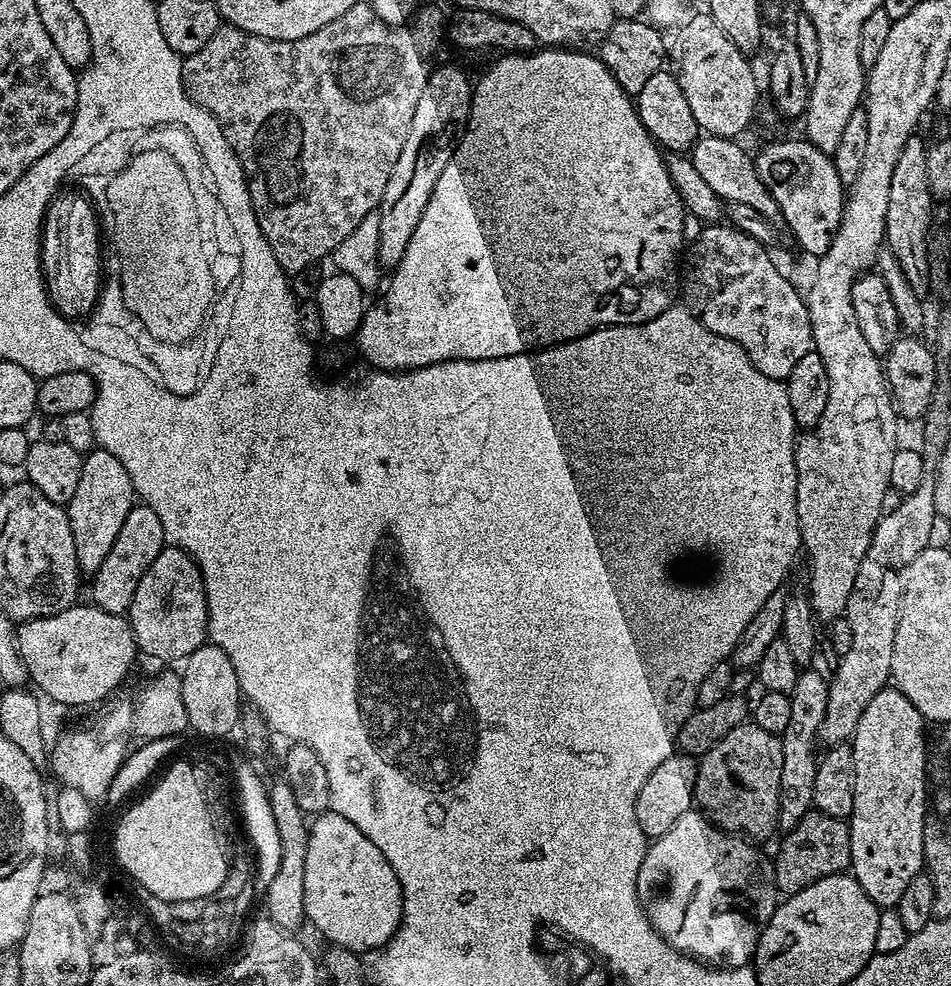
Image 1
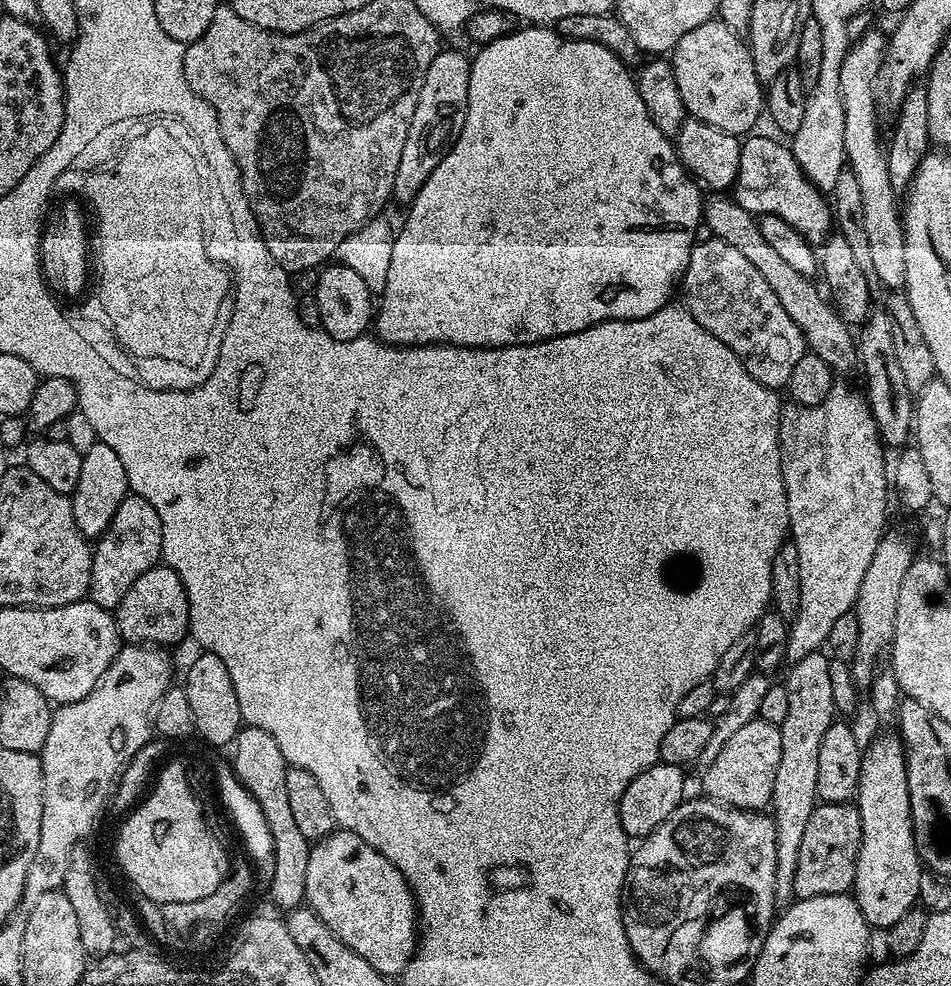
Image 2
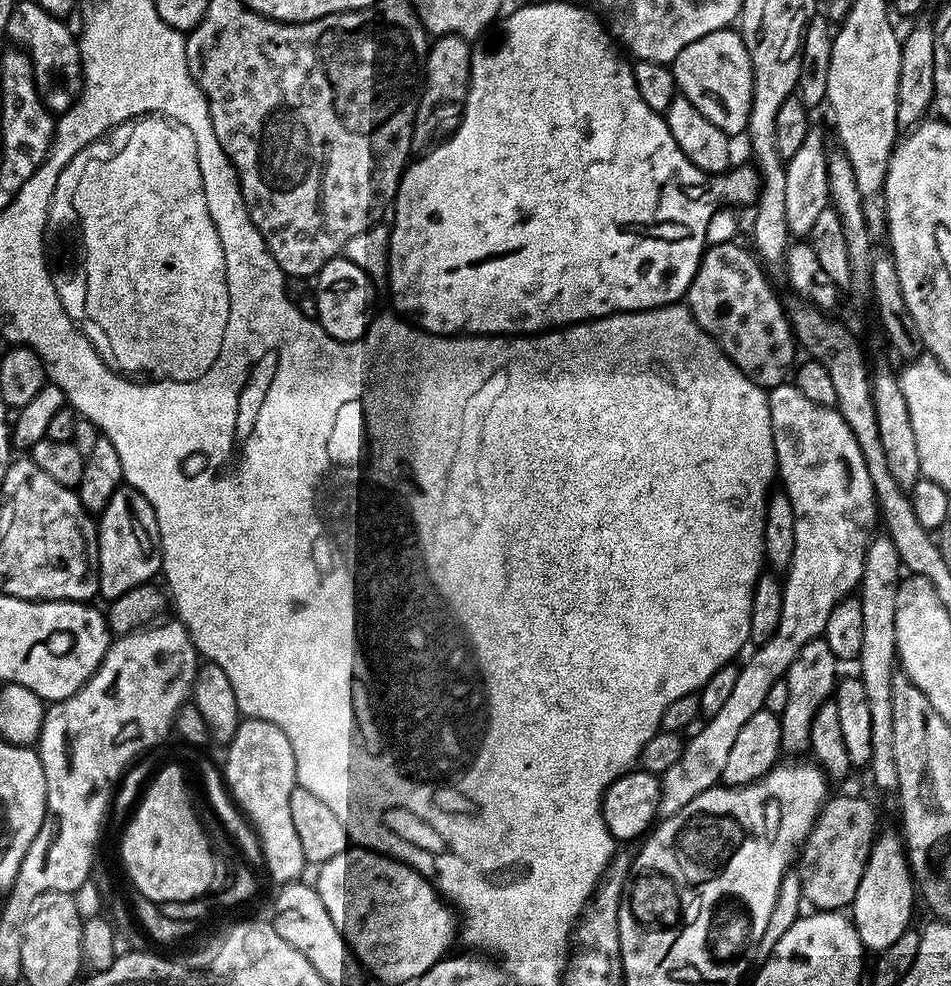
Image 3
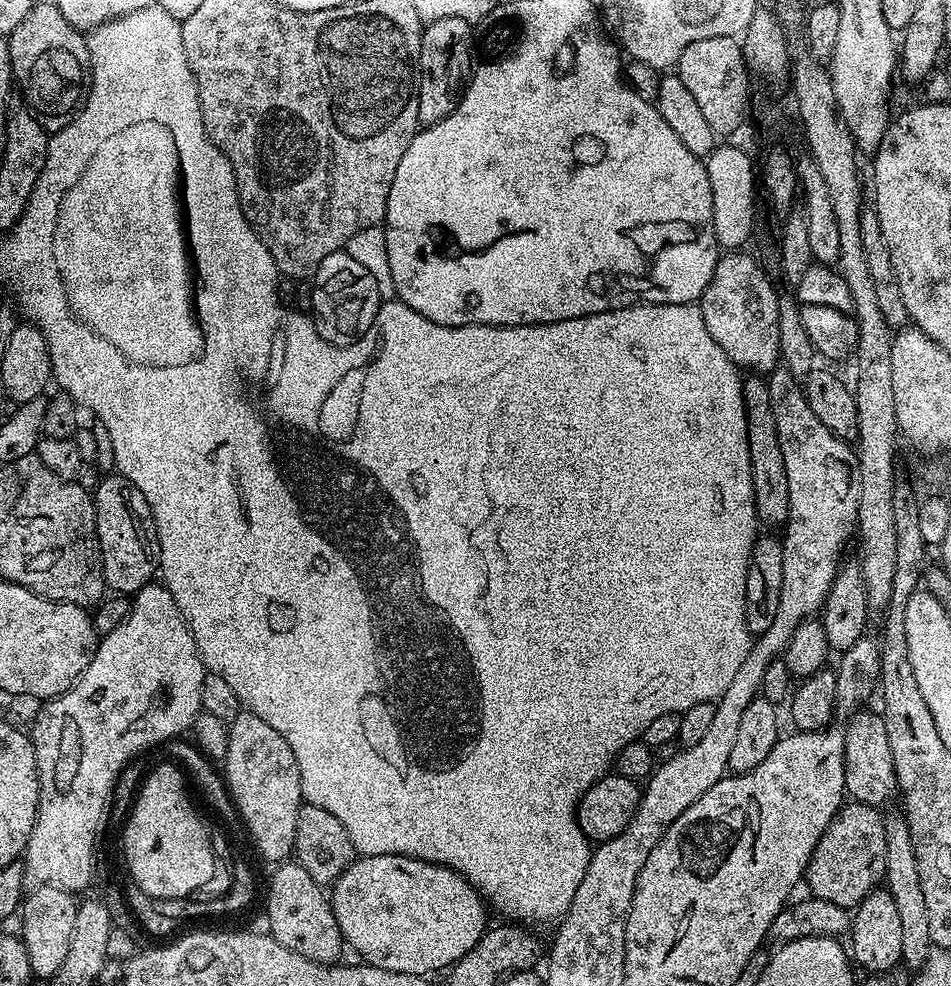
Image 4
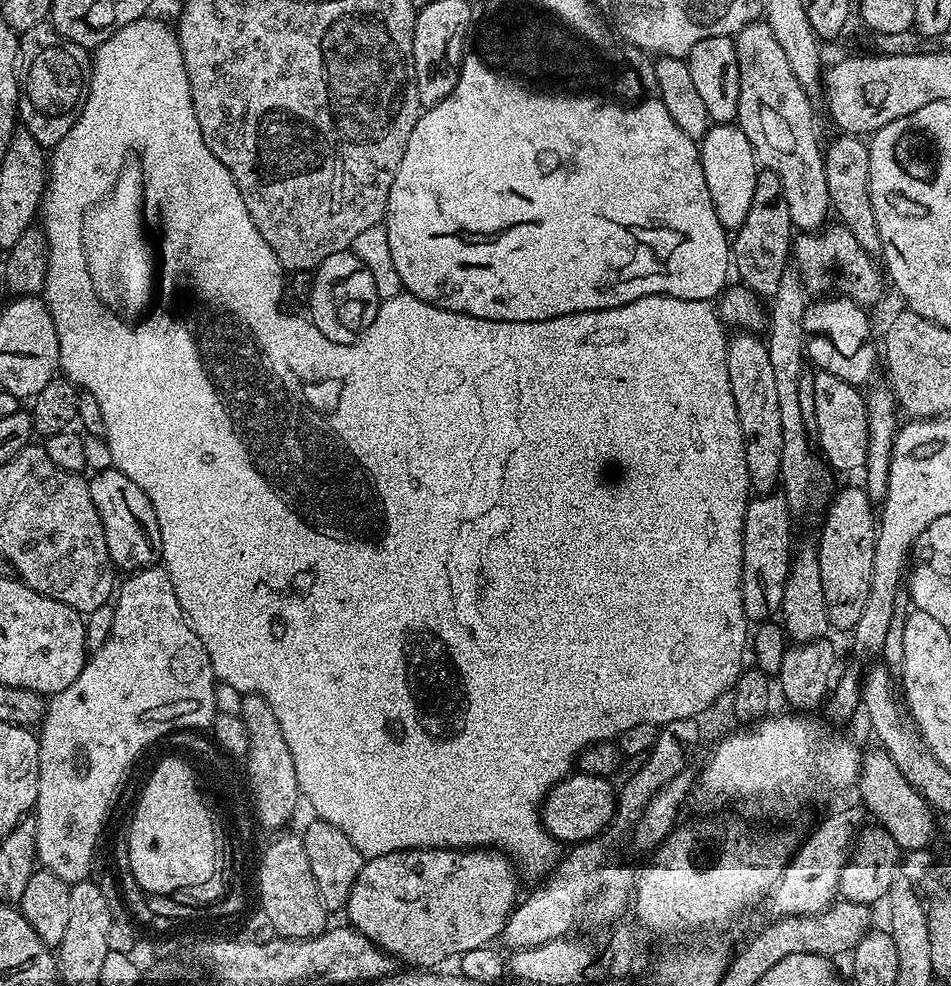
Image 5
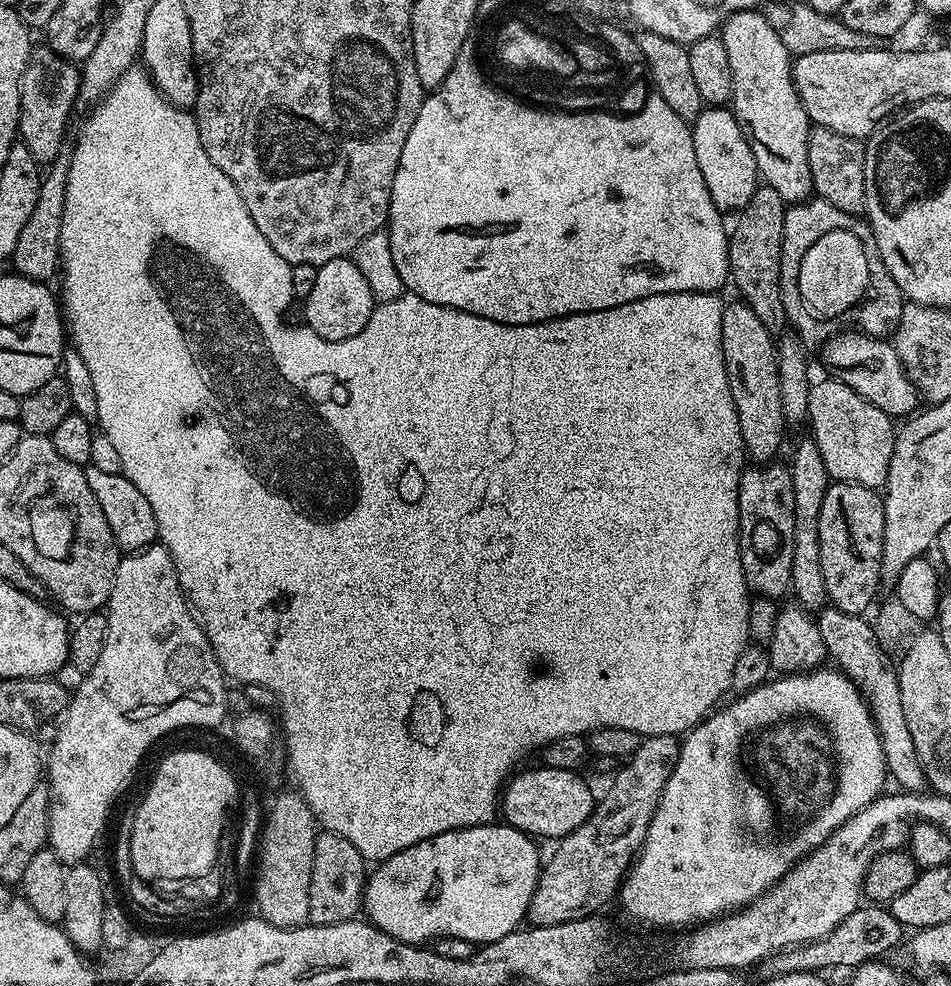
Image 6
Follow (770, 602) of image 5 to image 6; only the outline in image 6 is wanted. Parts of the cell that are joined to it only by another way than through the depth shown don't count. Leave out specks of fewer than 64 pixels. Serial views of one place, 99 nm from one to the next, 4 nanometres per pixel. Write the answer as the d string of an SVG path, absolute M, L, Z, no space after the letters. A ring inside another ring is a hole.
M764 462L759 466L745 467L740 473L740 485L738 486L738 522L740 523L740 561L742 562L742 570L744 577L748 583L749 589L755 595L768 596L777 599L782 592L789 591L792 579L790 578L790 566L794 566L794 482L792 481L792 473L787 467L784 468L780 462Z

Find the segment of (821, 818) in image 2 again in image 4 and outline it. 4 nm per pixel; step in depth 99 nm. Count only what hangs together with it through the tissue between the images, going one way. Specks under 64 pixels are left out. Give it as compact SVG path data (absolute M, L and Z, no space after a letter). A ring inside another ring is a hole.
M848 802L826 826L808 863L806 884L817 900L834 902L834 906L852 910L862 903L874 886L884 879L886 870L886 830L879 807Z

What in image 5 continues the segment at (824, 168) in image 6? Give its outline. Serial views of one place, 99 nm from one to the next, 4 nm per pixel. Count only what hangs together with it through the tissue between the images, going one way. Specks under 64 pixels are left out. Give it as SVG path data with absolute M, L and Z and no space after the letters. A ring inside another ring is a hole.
M836 134L824 148L824 165L826 190L830 190L831 211L835 219L842 222L850 234L854 234L862 250L879 253L882 238L878 238L878 221L874 219L874 206L870 206L870 158L867 143L856 134Z

